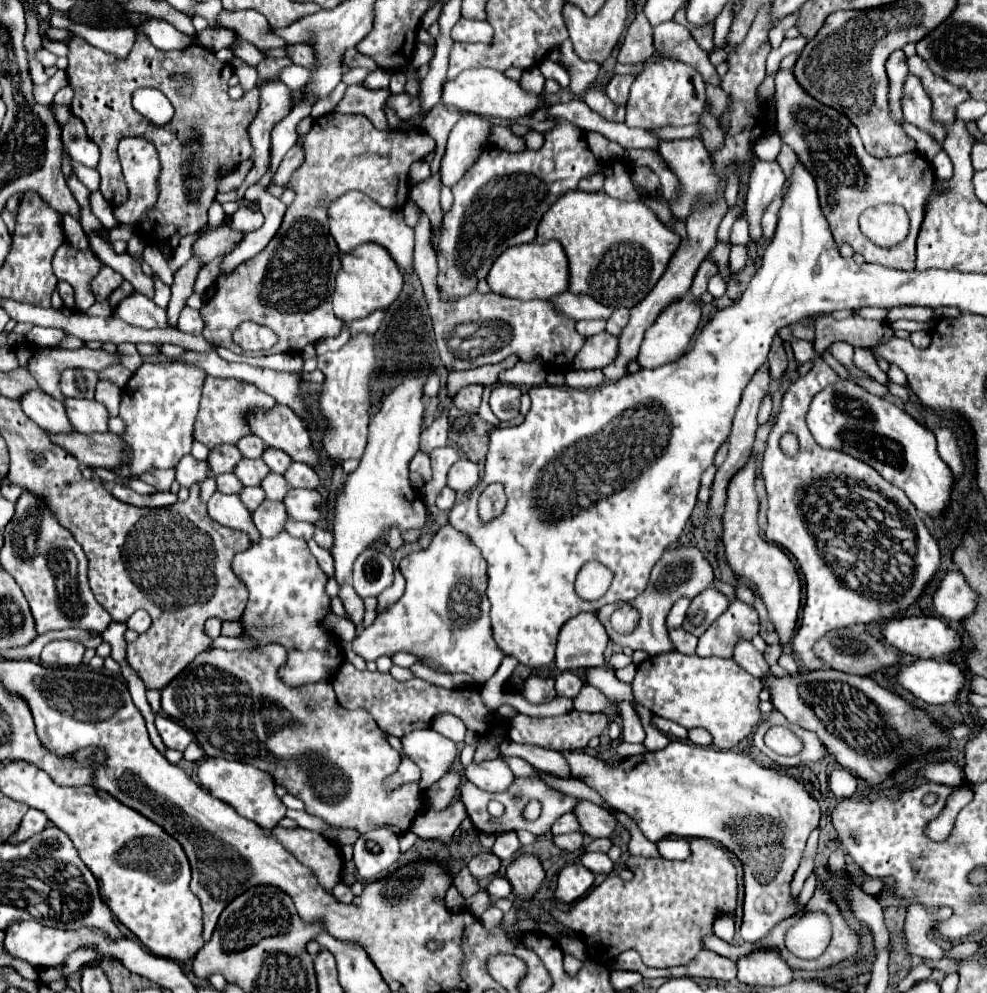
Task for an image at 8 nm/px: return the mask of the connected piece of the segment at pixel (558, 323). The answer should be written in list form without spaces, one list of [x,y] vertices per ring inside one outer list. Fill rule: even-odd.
[[[424,213],[420,215],[420,223],[416,225],[414,267],[424,287],[436,343],[442,363],[448,371],[464,371],[488,363],[500,363],[510,355],[516,355],[520,361],[540,359],[546,371],[562,371],[574,365],[576,353],[584,347],[588,339],[576,331],[576,321],[556,311],[550,301],[518,301],[492,291],[484,295],[474,291],[468,297],[458,297],[454,301],[444,299],[436,283],[436,255],[430,245],[430,223],[426,221]]]

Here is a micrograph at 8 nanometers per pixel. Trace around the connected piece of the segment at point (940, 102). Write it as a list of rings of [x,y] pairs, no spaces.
[[[914,55],[908,59],[908,67],[910,73],[914,73],[916,77],[920,77],[928,97],[932,99],[932,119],[942,123],[942,125],[950,125],[956,121],[956,107],[960,103],[964,103],[966,99],[970,99],[970,93],[966,89],[960,89],[952,83],[948,83],[942,77],[936,77],[932,73],[932,69],[928,67],[928,63]]]

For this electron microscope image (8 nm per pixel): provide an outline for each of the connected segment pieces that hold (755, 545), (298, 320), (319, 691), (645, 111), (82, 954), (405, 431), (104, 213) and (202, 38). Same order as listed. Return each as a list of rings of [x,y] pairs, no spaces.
[[[750,459],[750,465],[746,465],[746,469],[742,469],[742,473],[734,477],[734,481],[730,481],[726,513],[722,517],[722,525],[724,525],[722,543],[724,543],[726,559],[732,571],[756,583],[766,603],[768,617],[780,639],[780,645],[786,645],[794,637],[794,631],[796,631],[800,599],[802,599],[802,583],[800,583],[798,571],[792,565],[790,557],[778,545],[764,541],[764,537],[760,535],[760,527],[756,521],[758,519],[758,495],[754,491],[754,479],[756,479],[754,459]]]
[[[328,113],[316,119],[312,131],[302,137],[302,145],[306,149],[306,159],[302,167],[292,175],[292,181],[286,189],[296,191],[294,203],[288,207],[284,221],[272,241],[252,259],[240,263],[230,273],[218,277],[216,289],[212,299],[208,299],[200,315],[206,323],[202,335],[216,345],[222,345],[234,353],[244,353],[234,345],[232,333],[242,321],[254,321],[258,325],[266,325],[278,333],[278,345],[268,353],[302,353],[308,343],[316,343],[322,337],[336,337],[340,335],[344,321],[340,321],[332,311],[332,293],[336,287],[336,273],[340,271],[340,249],[328,231],[328,207],[334,199],[342,197],[348,191],[362,191],[372,201],[382,207],[394,209],[402,207],[408,201],[408,169],[414,161],[424,159],[428,153],[434,151],[436,143],[424,129],[392,129],[392,131],[378,131],[364,115],[342,115],[342,113]]]
[[[278,643],[254,651],[212,649],[202,653],[162,691],[162,709],[196,735],[208,757],[272,769],[274,781],[284,785],[288,793],[296,795],[306,805],[308,815],[324,819],[332,829],[366,833],[386,825],[394,827],[396,833],[408,831],[416,815],[426,807],[426,795],[418,781],[400,785],[398,789],[384,789],[384,779],[398,769],[398,751],[386,743],[384,733],[366,709],[346,711],[338,705],[330,681],[318,681],[304,687],[286,685],[278,677],[278,669],[286,659],[288,653]]]
[[[654,51],[652,59],[654,61],[644,63],[642,73],[638,73],[636,81],[632,83],[630,99],[626,103],[626,125],[658,129],[666,125],[682,127],[682,125],[698,123],[706,103],[706,91],[704,91],[706,83],[702,75],[694,67],[678,59],[666,57],[658,51]]]
[[[80,949],[78,953],[72,953],[70,961],[66,961],[66,969],[62,969],[62,971],[64,971],[64,973],[62,973],[62,977],[66,977],[66,975],[70,975],[70,973],[78,971],[82,965],[90,963],[92,959],[96,959],[96,957],[94,957],[94,953],[86,953],[86,949]]]
[[[416,371],[404,377],[402,385],[394,387],[384,399],[380,411],[370,421],[368,445],[360,459],[360,467],[348,475],[344,489],[336,501],[336,519],[334,519],[334,567],[336,581],[340,585],[338,597],[344,603],[348,619],[360,629],[364,619],[364,603],[356,595],[353,587],[353,564],[356,557],[376,541],[376,549],[382,547],[380,533],[398,525],[400,531],[422,527],[426,521],[426,505],[422,505],[420,491],[410,487],[408,463],[418,451],[422,419],[424,419],[424,383],[426,373]]]
[[[94,191],[94,193],[90,195],[90,205],[92,205],[96,217],[106,225],[106,229],[110,229],[110,227],[118,227],[118,225],[120,225],[118,219],[114,217],[114,209],[112,209],[112,205],[110,205],[108,201],[104,201],[104,197],[102,197],[98,191]]]
[[[204,29],[196,33],[196,43],[212,51],[218,51],[222,47],[230,47],[234,37],[236,35],[230,29]]]

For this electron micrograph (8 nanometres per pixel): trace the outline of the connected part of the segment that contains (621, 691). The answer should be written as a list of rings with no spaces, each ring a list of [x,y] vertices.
[[[588,667],[586,669],[586,681],[592,685],[592,687],[598,687],[598,689],[604,689],[610,697],[632,697],[632,689],[626,687],[624,683],[620,683],[616,677],[614,677],[614,671],[610,667]]]

